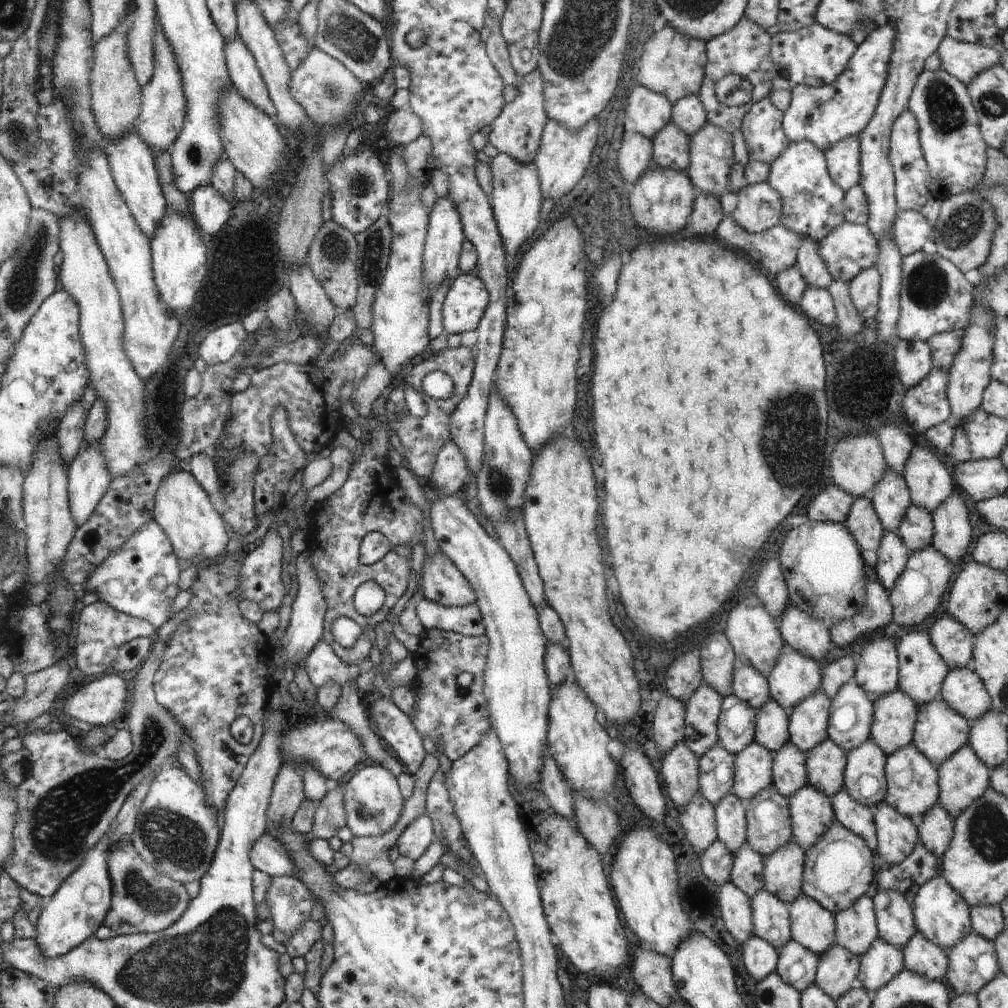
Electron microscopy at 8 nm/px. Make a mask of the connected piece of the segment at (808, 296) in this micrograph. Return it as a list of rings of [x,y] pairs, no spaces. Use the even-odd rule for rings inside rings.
[[[808,287],[801,296],[798,309],[814,322],[822,326],[834,326],[837,320],[837,312],[831,294],[824,289]]]

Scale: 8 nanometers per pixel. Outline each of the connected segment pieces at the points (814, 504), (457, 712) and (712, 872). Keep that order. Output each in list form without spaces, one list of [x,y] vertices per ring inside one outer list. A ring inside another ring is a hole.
[[[827,486],[810,503],[808,521],[844,523],[855,498],[839,486]]]
[[[425,629],[421,636],[418,650],[410,654],[416,667],[414,687],[420,692],[418,709],[410,720],[422,740],[424,736],[432,738],[436,744],[442,743],[443,754],[457,761],[476,747],[491,727],[487,698],[483,691],[489,640],[485,634],[471,637],[442,629]],[[462,672],[473,676],[467,688],[461,687],[456,681]]]
[[[714,841],[699,857],[706,878],[718,887],[730,881],[733,855],[723,842]]]

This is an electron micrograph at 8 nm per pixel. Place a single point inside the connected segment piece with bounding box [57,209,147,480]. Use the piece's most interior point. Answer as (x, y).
(84, 273)

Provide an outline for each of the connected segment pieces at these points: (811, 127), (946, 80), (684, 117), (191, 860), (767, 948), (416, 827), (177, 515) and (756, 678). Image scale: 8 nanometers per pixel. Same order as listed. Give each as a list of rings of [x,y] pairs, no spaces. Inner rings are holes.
[[[890,22],[870,31],[866,38],[858,41],[857,49],[850,57],[846,68],[843,68],[842,74],[839,74],[836,80],[833,80],[830,84],[823,84],[816,88],[806,85],[792,85],[790,105],[783,112],[783,131],[790,143],[808,141],[822,152],[826,152],[838,143],[862,134],[870,119],[874,116],[888,76],[887,68],[894,35],[893,25]]]
[[[941,68],[924,69],[917,78],[907,108],[914,113],[919,126],[919,141],[929,168],[932,196],[942,201],[972,191],[985,174],[987,144],[965,84]]]
[[[690,95],[674,103],[671,121],[688,138],[693,137],[707,123],[707,114],[699,95]]]
[[[176,763],[156,772],[131,834],[135,851],[161,873],[184,885],[200,880],[208,872],[219,836],[220,821],[205,803],[200,784]]]
[[[754,936],[743,945],[742,954],[744,966],[757,984],[777,969],[778,951],[760,937]]]
[[[426,814],[406,827],[403,835],[397,840],[397,847],[400,855],[417,861],[435,838],[432,819]]]
[[[172,469],[159,484],[155,494],[154,518],[170,539],[177,558],[204,563],[225,556],[228,536],[225,522],[210,503],[209,494],[196,482],[190,471]]]
[[[736,664],[733,670],[733,694],[755,711],[771,698],[767,678],[752,666]]]

